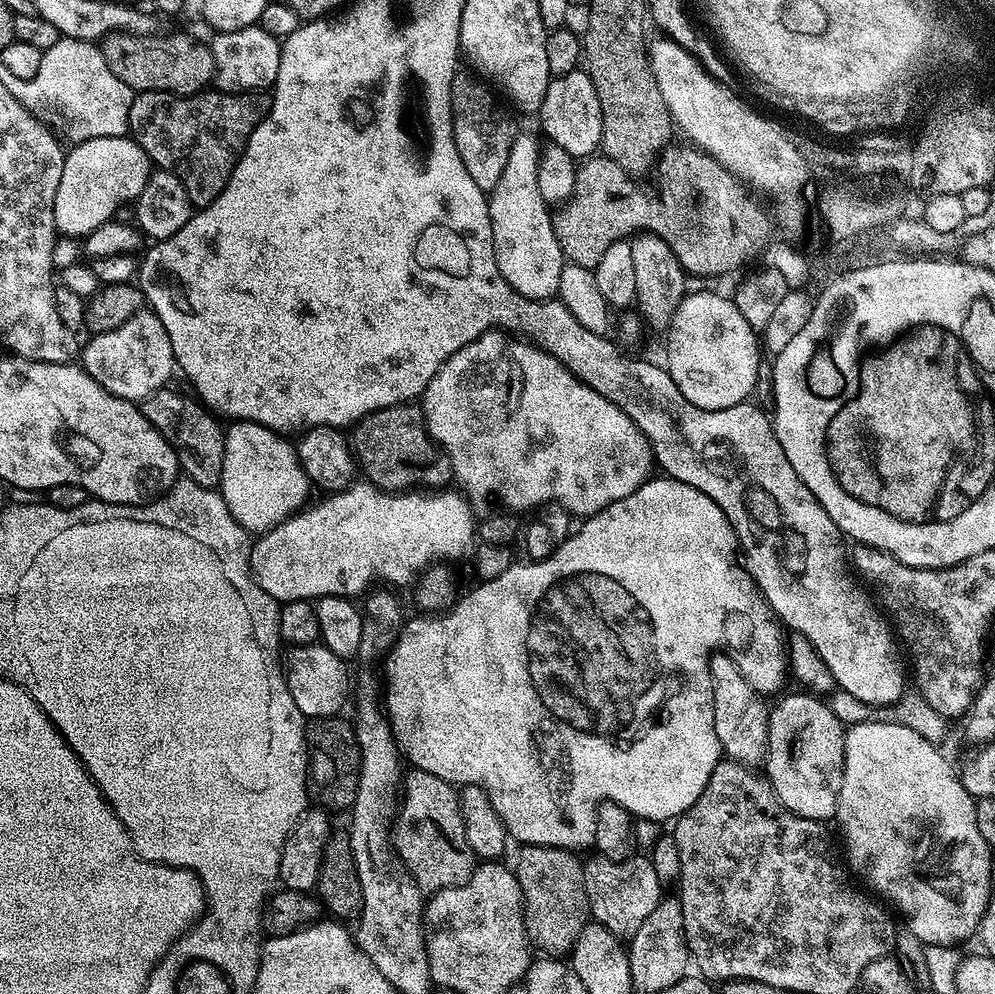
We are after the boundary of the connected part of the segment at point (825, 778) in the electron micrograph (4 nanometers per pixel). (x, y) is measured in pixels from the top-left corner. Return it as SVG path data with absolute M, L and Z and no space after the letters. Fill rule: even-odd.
M812 694L800 695L804 696L781 695L781 700L771 705L766 779L772 783L778 799L794 815L828 822L835 817L844 777L846 728L823 699Z

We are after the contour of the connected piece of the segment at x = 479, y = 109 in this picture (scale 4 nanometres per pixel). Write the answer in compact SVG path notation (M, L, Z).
M464 70L457 71L452 83L452 129L458 154L466 170L470 170L470 178L474 178L474 182L478 182L480 189L488 194L494 186L498 186L499 179L502 178L502 170L506 170L506 158L510 158L510 146L514 146L518 129L512 125L507 110L502 105L496 104L497 93L479 75L471 75L467 76Z

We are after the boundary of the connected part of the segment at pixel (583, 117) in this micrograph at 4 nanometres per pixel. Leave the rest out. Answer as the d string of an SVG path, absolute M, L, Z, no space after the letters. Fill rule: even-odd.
M587 71L553 76L548 81L546 98L538 113L540 128L553 144L562 146L573 158L587 158L601 147L602 106L598 106L598 94Z

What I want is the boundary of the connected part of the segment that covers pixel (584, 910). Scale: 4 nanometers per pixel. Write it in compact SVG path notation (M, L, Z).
M530 844L519 849L520 857L514 863L516 881L520 884L520 893L524 899L524 928L529 941L541 948L541 953L552 958L564 958L571 953L578 934L590 923L588 895L584 885L584 866L575 851L567 848L551 848L541 844Z

